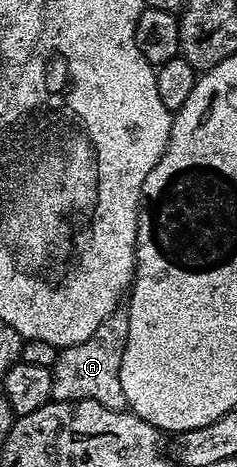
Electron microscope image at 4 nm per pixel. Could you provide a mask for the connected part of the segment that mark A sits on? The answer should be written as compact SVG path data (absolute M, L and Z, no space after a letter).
M118 307L115 312L99 326L98 333L71 348L61 349L58 360L54 363L55 401L60 400L95 400L105 408L122 410L126 408L124 386L120 386L120 362L128 338L128 311Z

